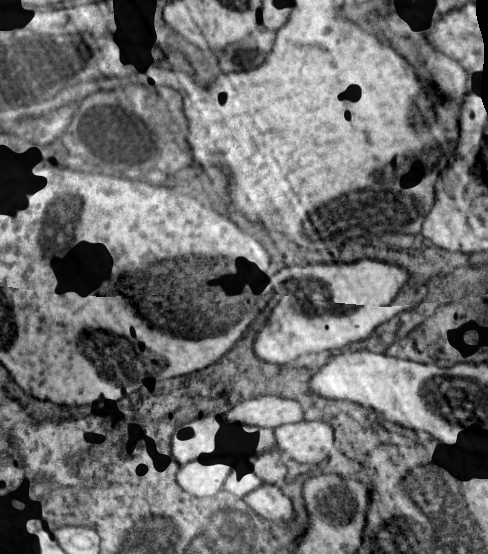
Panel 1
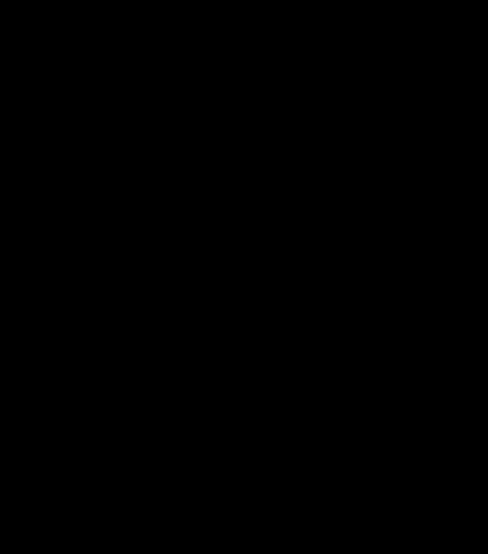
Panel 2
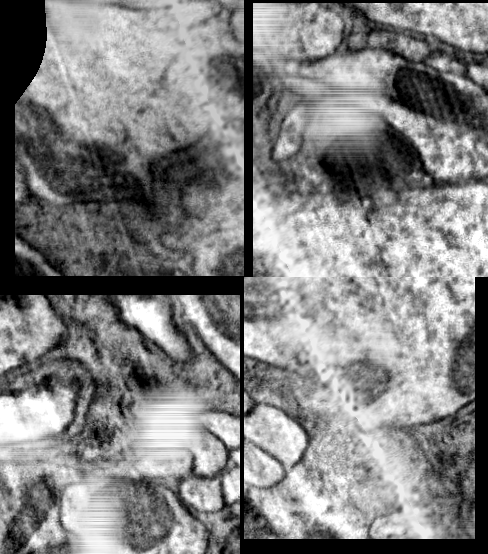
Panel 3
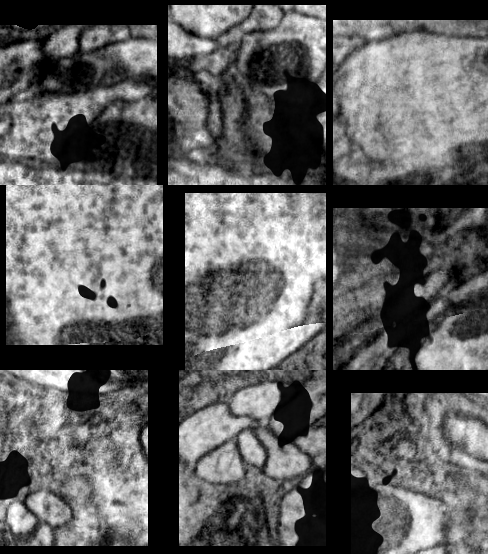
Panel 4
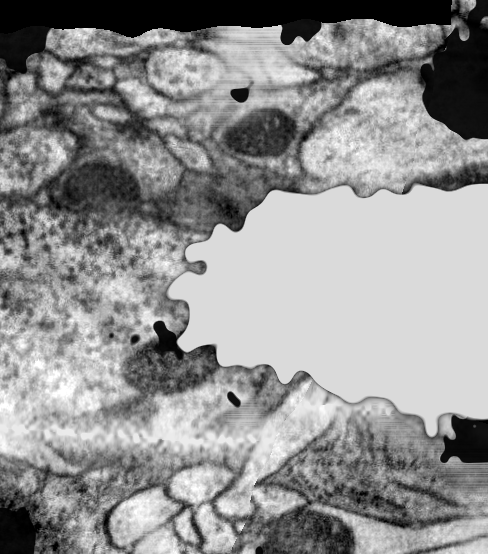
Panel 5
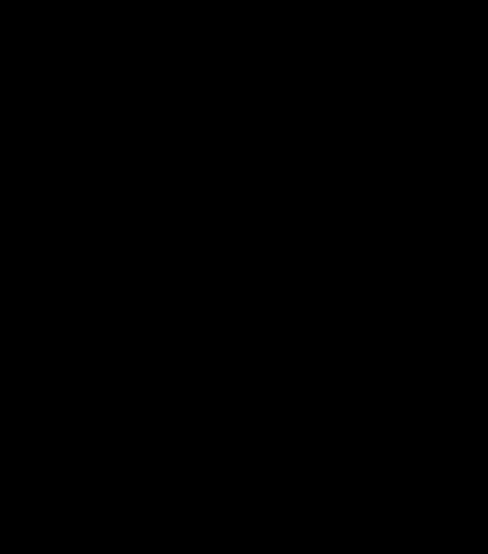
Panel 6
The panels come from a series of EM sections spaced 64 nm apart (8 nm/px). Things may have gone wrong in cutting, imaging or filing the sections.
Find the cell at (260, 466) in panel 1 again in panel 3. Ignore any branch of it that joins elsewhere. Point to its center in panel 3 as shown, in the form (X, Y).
(210, 458)

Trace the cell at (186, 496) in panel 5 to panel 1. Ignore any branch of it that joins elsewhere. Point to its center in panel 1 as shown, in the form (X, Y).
(272, 411)

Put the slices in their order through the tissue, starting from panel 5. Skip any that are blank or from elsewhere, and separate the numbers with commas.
5, 4, 3, 1

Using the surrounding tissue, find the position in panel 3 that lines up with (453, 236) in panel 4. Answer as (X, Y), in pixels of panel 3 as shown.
(39, 190)

